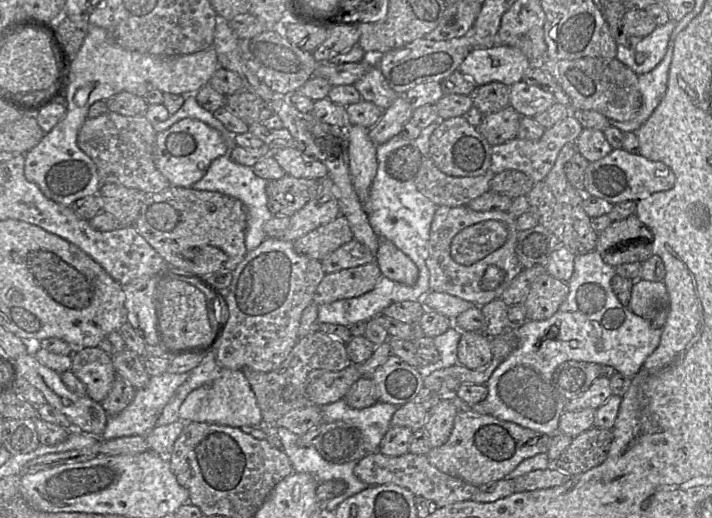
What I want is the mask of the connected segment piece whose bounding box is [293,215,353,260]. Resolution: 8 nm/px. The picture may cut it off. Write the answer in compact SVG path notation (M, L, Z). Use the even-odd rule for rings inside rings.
M339 215L334 220L294 240L293 246L297 253L321 260L351 240L353 234L349 223L344 216Z

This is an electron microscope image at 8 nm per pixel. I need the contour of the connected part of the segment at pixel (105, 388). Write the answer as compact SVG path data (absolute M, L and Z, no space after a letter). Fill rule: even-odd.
M98 347L76 349L70 371L85 385L87 396L101 403L117 377L111 356Z

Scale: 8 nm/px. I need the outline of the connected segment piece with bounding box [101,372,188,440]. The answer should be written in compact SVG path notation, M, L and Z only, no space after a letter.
M164 373L151 376L146 387L137 389L133 401L117 416L108 419L101 435L104 440L119 437L145 437L156 426L165 405L178 387L188 378L188 373Z

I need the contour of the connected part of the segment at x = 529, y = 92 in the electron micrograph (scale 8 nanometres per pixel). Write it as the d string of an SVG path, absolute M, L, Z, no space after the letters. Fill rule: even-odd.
M523 81L510 85L509 90L510 106L521 116L534 118L557 102L553 93Z

